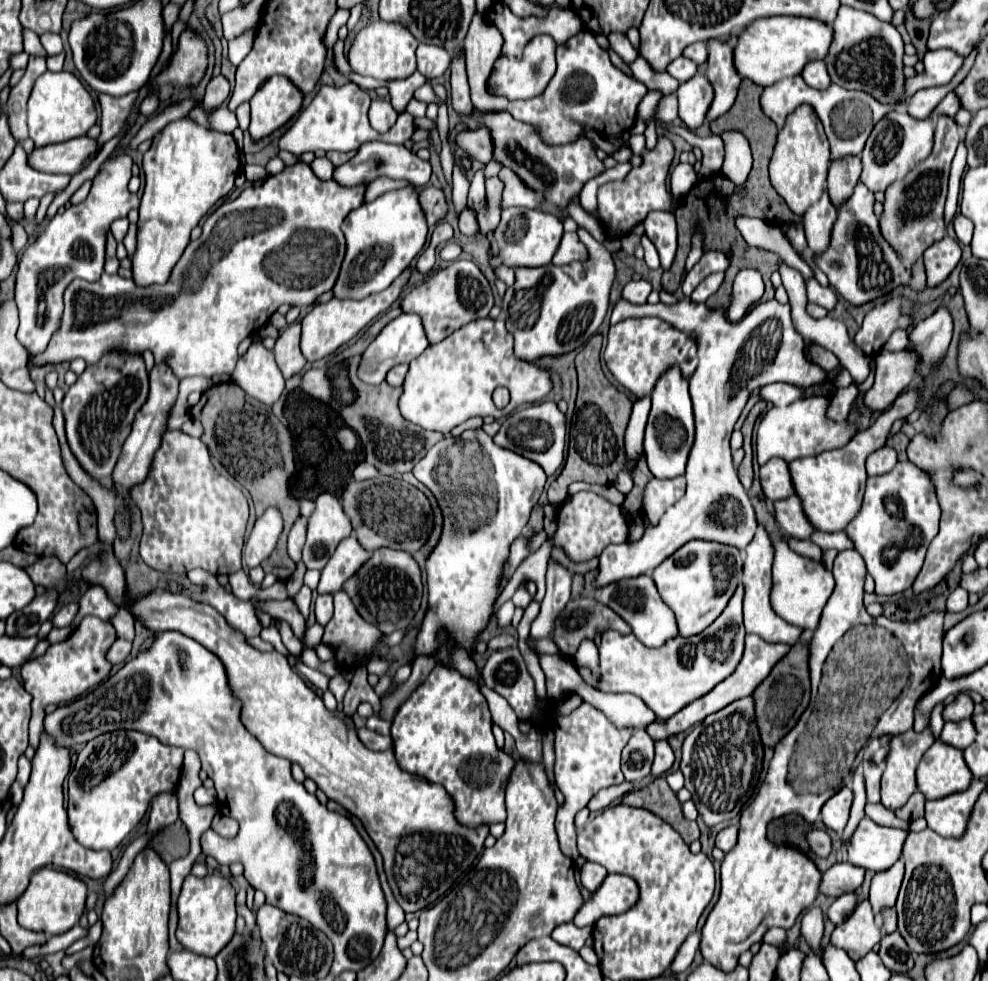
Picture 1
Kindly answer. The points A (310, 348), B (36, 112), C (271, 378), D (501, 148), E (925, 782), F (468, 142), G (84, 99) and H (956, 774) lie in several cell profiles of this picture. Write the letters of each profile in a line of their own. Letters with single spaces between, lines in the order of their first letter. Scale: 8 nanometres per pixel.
A
B G
C
D
E H
F

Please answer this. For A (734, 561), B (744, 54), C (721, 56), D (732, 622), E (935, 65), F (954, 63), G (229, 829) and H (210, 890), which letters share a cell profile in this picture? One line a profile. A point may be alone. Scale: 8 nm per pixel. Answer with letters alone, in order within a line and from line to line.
A
B
C
D
E F
G
H

